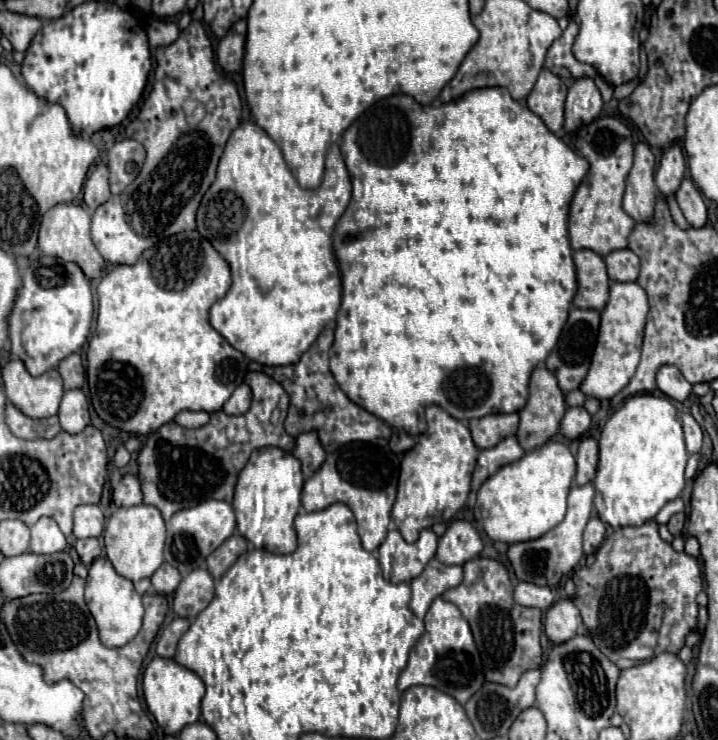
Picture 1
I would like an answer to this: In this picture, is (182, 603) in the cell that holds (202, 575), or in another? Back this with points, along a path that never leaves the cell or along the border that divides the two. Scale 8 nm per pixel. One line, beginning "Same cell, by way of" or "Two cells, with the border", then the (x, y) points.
Same cell, by way of (181, 597)

